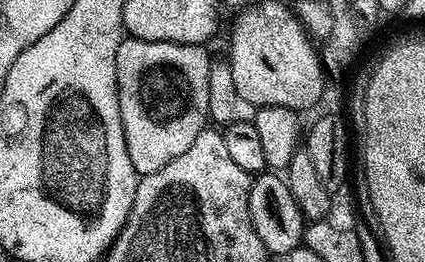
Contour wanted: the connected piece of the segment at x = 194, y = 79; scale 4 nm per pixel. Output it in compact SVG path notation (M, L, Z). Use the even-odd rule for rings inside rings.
M133 37L123 38L120 49L116 49L116 81L118 82L118 104L120 105L120 117L124 129L124 141L128 145L128 157L132 157L132 165L138 170L139 176L156 173L156 169L164 169L168 161L176 161L180 153L186 152L192 141L200 137L202 131L207 130L210 114L208 113L208 73L212 56L206 52L205 46L197 43L161 43L160 41L144 41Z

